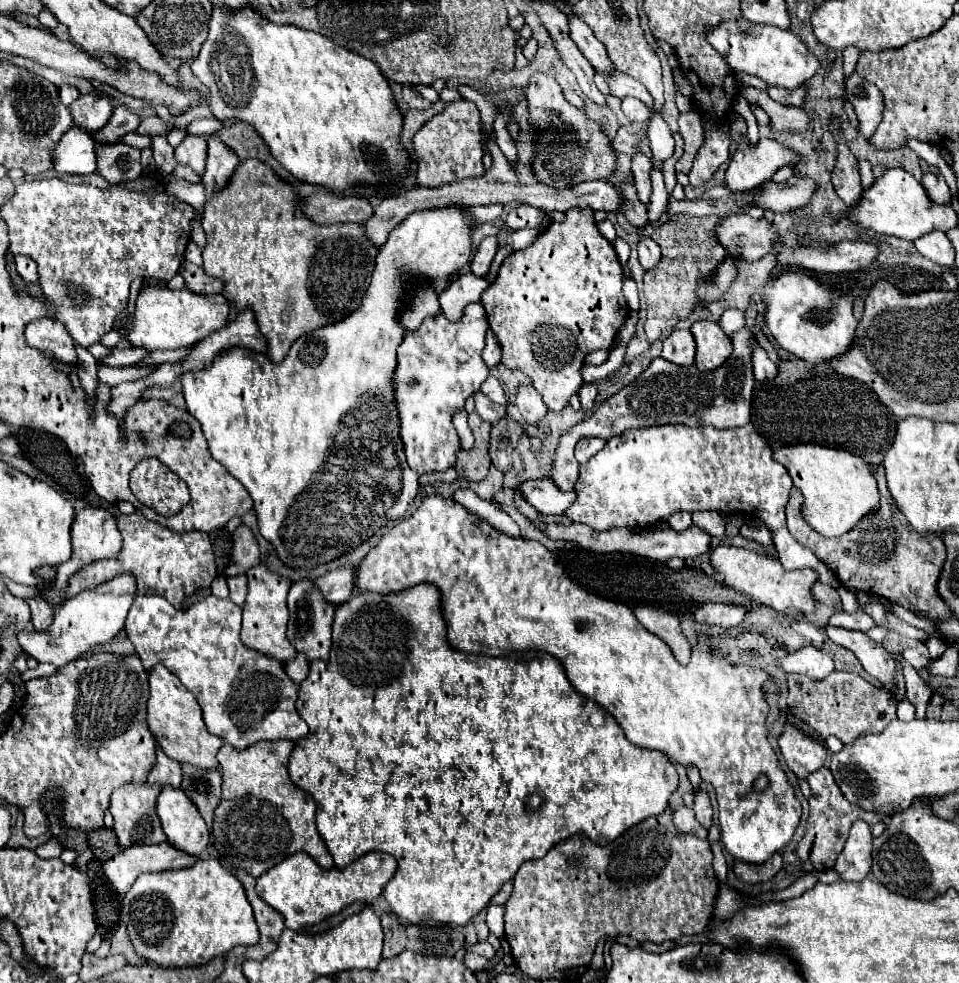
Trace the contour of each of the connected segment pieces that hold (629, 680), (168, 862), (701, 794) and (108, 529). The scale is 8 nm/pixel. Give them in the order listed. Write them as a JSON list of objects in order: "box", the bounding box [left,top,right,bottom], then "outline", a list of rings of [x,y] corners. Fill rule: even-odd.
[{"box":[353,494,801,864],"outline":[[[441,494],[425,496],[421,506],[409,518],[403,518],[389,528],[381,542],[357,564],[355,574],[353,592],[357,594],[375,592],[387,596],[423,582],[437,586],[441,592],[441,614],[447,628],[445,638],[447,644],[459,652],[513,656],[525,650],[537,650],[557,658],[563,664],[571,686],[581,696],[607,710],[629,742],[641,748],[661,750],[683,766],[695,764],[701,778],[715,786],[721,842],[733,858],[761,864],[769,860],[771,854],[781,852],[791,840],[801,818],[801,804],[767,740],[765,718],[769,706],[761,690],[767,672],[757,664],[731,666],[723,654],[711,652],[707,636],[699,636],[699,644],[693,648],[689,664],[681,666],[673,658],[671,648],[659,636],[651,634],[635,618],[629,606],[605,600],[571,582],[565,568],[543,544],[511,538]],[[759,774],[767,774],[771,786],[763,792],[753,792],[753,782]]]},{"box":[101,844,197,896],"outline":[[[151,844],[151,846],[131,846],[115,854],[113,858],[101,864],[103,878],[111,884],[111,888],[123,896],[131,884],[143,872],[163,872],[171,868],[187,868],[197,858],[179,852],[171,844]]]},{"box":[693,790,713,828],"outline":[[[699,790],[699,792],[697,792],[697,796],[695,796],[695,804],[693,804],[693,810],[695,810],[697,820],[699,820],[705,828],[711,828],[711,824],[713,824],[713,808],[711,808],[709,794],[707,794],[705,790]]]},{"box":[45,508,121,611],"outline":[[[83,508],[83,510],[79,510],[75,514],[75,522],[71,524],[71,538],[73,538],[73,554],[67,562],[63,562],[63,566],[57,568],[56,586],[48,590],[45,596],[45,600],[53,606],[54,611],[57,611],[67,600],[65,590],[67,578],[71,574],[75,574],[77,570],[81,570],[83,566],[87,566],[95,560],[115,558],[115,554],[119,554],[119,550],[121,550],[121,534],[117,530],[117,518],[111,516],[103,508]]]}]

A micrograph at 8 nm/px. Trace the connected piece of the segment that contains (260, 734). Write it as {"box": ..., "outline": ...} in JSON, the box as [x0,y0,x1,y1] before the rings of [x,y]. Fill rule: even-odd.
{"box":[125,596,309,750],"outline":[[[137,596],[125,622],[127,638],[133,642],[145,670],[153,668],[157,662],[163,662],[165,668],[173,672],[189,692],[195,694],[203,710],[207,730],[211,734],[221,736],[239,750],[261,740],[297,742],[305,738],[309,734],[309,728],[295,712],[297,686],[285,674],[283,664],[255,650],[245,648],[241,644],[239,630],[241,630],[241,608],[231,598],[221,600],[215,596],[197,602],[189,610],[175,610],[165,598],[159,596]]]}

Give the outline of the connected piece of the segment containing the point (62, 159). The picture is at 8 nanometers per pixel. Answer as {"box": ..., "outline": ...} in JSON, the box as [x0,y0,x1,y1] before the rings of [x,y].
{"box":[53,126,95,174],"outline":[[[73,126],[63,134],[63,138],[55,144],[53,150],[53,170],[57,174],[93,174],[95,172],[95,154],[93,154],[95,140],[91,132]]]}

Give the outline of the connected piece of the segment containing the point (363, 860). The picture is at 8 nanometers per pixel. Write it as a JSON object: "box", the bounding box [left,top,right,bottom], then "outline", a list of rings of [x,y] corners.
{"box":[255,852,397,932],"outline":[[[299,852],[283,860],[279,866],[267,870],[263,876],[259,876],[255,890],[261,900],[265,900],[283,916],[285,926],[297,932],[301,928],[319,924],[321,920],[341,912],[355,900],[363,900],[369,904],[375,902],[381,896],[383,886],[395,874],[395,870],[397,870],[395,858],[383,852],[369,852],[341,870],[337,868],[323,870],[309,854]]]}

